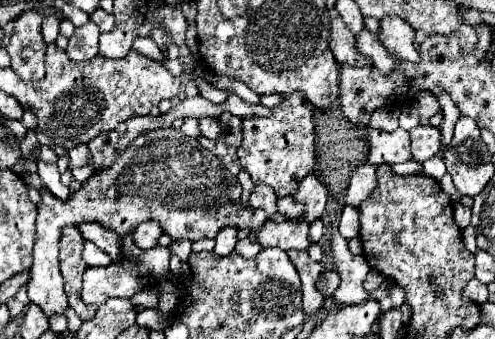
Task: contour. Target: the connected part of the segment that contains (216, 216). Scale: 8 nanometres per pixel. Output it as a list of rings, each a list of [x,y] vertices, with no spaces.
[[[177,128],[153,130],[139,136],[125,154],[117,158],[111,170],[101,170],[85,180],[81,190],[71,196],[71,202],[59,202],[59,198],[47,190],[41,192],[41,198],[27,294],[31,302],[41,306],[47,318],[65,314],[69,308],[63,292],[63,276],[59,272],[59,228],[67,222],[97,222],[119,232],[119,238],[123,238],[137,224],[155,220],[171,240],[195,242],[199,238],[215,238],[225,226],[259,230],[267,220],[263,210],[241,208],[241,184],[237,178],[229,170],[223,170],[219,158],[205,150],[197,138],[189,138]]]

